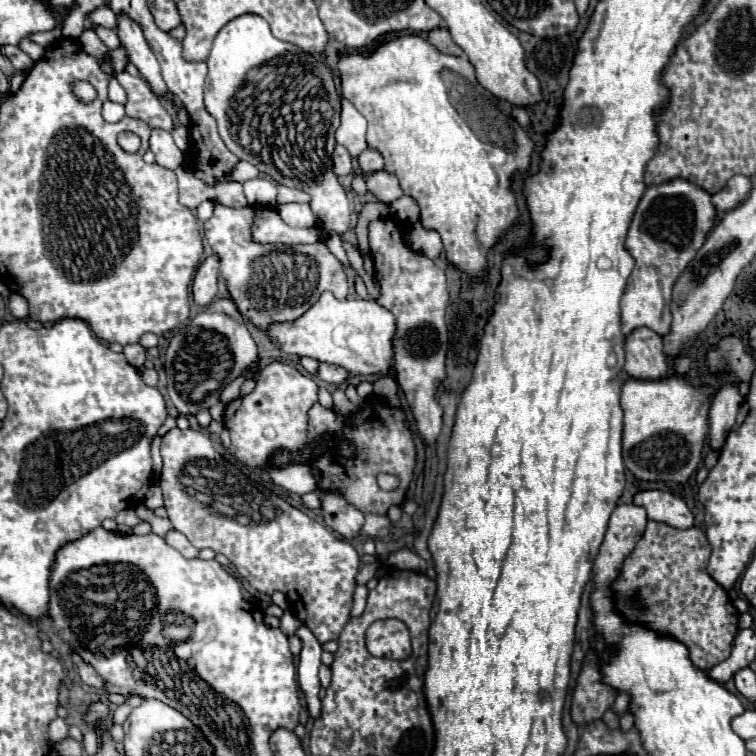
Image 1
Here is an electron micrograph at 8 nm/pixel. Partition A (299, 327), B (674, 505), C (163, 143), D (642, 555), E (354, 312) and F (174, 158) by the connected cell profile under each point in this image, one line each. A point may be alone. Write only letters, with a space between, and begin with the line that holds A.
A E
B
C F
D

